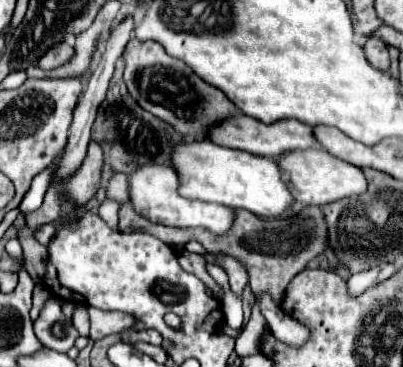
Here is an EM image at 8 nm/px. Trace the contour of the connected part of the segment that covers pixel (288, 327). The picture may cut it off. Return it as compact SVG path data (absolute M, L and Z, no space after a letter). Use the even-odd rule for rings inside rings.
M262 293L258 297L258 301L260 301L260 309L264 313L264 319L270 325L272 335L276 335L280 341L294 345L294 347L300 347L306 343L306 339L310 337L310 331L306 327L302 327L302 323L296 323L294 319L286 317L282 313L282 309L278 309L276 303L270 299L268 293Z

